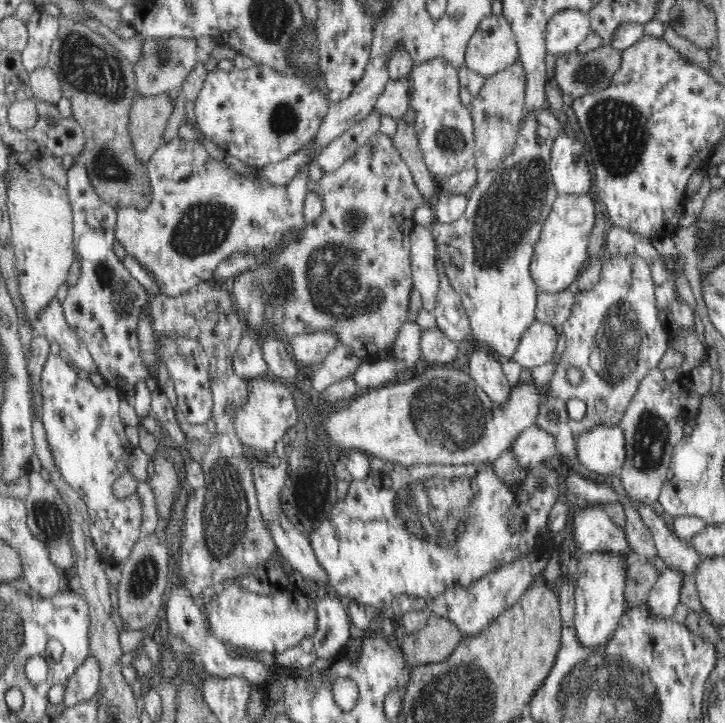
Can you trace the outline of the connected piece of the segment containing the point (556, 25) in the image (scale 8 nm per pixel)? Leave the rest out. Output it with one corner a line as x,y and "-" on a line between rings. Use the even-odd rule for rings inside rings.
562,10
556,12
548,21
545,33
545,46
554,57
568,54
588,38
591,22
588,13
580,10

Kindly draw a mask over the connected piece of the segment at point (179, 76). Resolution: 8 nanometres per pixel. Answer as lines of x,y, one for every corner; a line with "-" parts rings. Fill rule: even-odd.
175,37
172,39
142,39
143,56
134,64
137,94
142,96
163,96
164,93
180,90
188,74
199,62
196,57
196,42
194,39

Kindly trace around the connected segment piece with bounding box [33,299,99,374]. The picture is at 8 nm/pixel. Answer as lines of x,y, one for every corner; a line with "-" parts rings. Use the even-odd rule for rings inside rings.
58,299
50,301
48,306
41,310
33,328
37,334
45,336
49,341
56,341
67,352
75,366
86,370
89,374
99,373
99,368
86,344
66,322
63,306

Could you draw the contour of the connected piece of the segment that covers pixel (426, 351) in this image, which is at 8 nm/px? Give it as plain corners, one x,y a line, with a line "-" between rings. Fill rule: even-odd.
425,329
421,334
421,353
428,364
440,366
453,362
458,356
458,343
450,340
440,329

